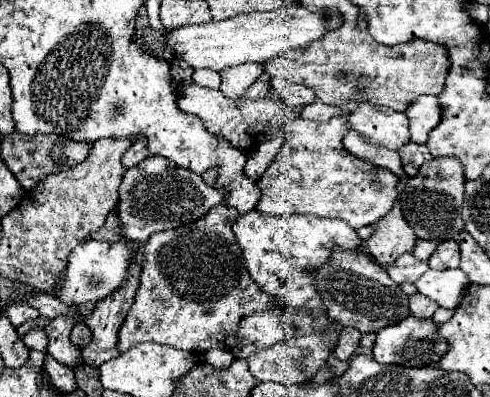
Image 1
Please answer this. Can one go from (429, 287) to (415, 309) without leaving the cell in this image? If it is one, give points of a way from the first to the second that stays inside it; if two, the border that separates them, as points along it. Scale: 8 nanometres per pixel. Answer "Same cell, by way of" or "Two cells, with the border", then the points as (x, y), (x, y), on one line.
Two cells, with the border (418, 294), (422, 294), (424, 297), (428, 297), (428, 299), (436, 301), (439, 307)

